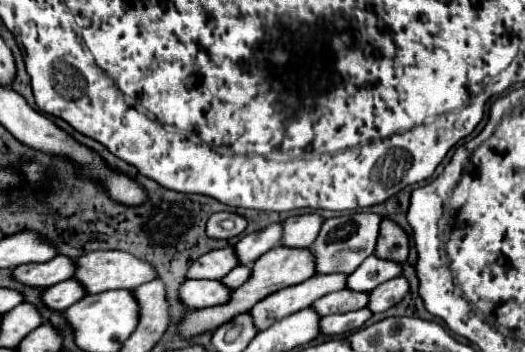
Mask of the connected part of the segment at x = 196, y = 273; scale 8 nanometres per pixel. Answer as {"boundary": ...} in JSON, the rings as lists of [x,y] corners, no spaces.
{"boundary":[[[233,248],[211,250],[189,266],[187,278],[189,280],[221,280],[235,266],[237,266],[237,258],[233,260]]]}

